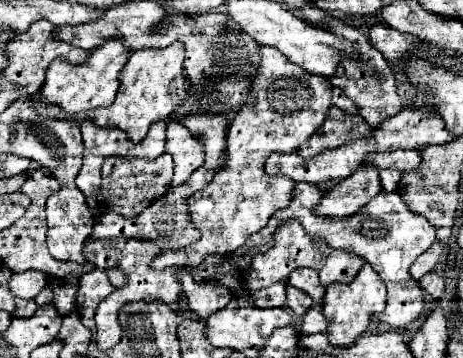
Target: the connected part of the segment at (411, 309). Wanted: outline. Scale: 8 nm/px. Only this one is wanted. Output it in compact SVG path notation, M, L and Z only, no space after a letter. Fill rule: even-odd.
M297 182L295 194L291 196L289 206L283 210L277 210L277 214L273 214L269 218L267 226L247 240L247 244L241 248L241 252L237 252L235 256L227 256L227 262L237 266L235 260L243 260L243 258L251 260L255 254L263 254L265 250L269 250L269 240L271 240L271 234L275 232L275 228L283 220L293 218L313 238L325 240L331 248L359 254L361 258L365 258L371 264L387 288L387 308L383 312L375 314L381 322L387 322L393 328L405 328L405 326L413 324L417 318L421 318L425 314L425 296L423 296L419 282L410 275L409 269L413 260L417 256L421 256L435 242L435 226L431 226L431 222L427 222L423 216L407 210L405 202L401 200L401 196L397 192L383 190L367 206L363 206L357 214L351 214L347 218L321 218L319 214L315 214L315 208L319 206L321 198L323 198L323 192L319 190L319 186L307 184L307 182ZM373 218L375 218L375 222L379 222L377 238L367 236L363 232L363 222L373 220Z

